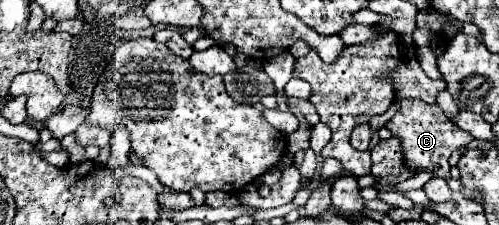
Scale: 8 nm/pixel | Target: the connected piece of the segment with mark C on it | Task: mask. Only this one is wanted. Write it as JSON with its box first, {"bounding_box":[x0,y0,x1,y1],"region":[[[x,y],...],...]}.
{"bounding_box":[385,98,473,178],"region":[[[417,98],[401,100],[399,110],[395,112],[395,116],[385,126],[391,130],[391,134],[395,138],[401,140],[403,152],[405,152],[405,164],[409,168],[429,170],[429,172],[433,172],[433,176],[439,176],[439,178],[449,178],[449,168],[451,168],[449,156],[451,156],[451,152],[473,140],[473,136],[469,136],[469,132],[457,128],[443,114],[443,110],[437,104],[429,106],[429,104],[425,104],[423,100],[417,100]]]}

